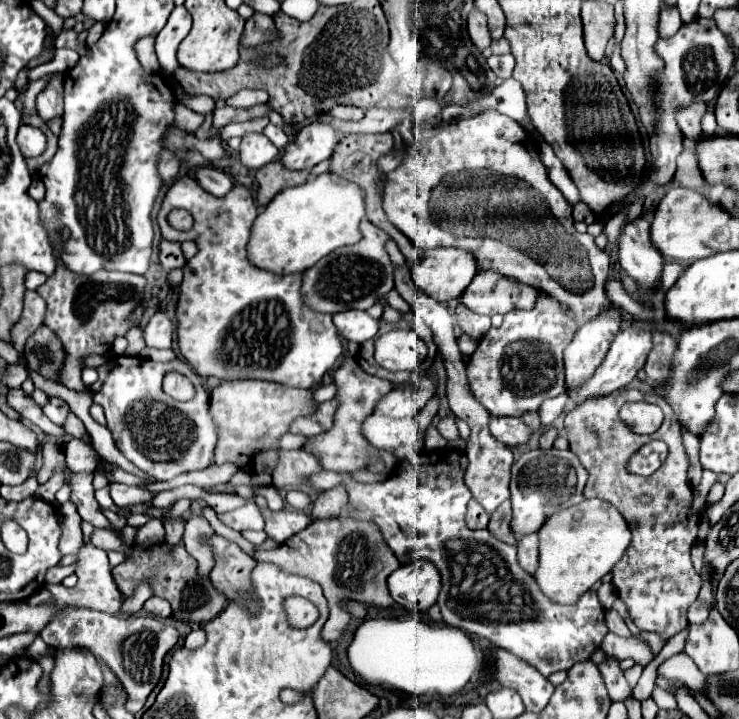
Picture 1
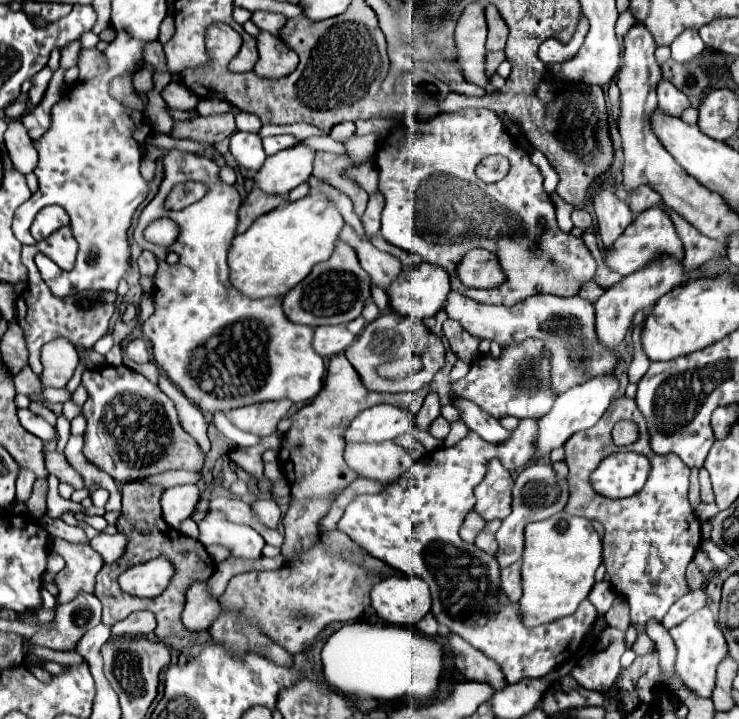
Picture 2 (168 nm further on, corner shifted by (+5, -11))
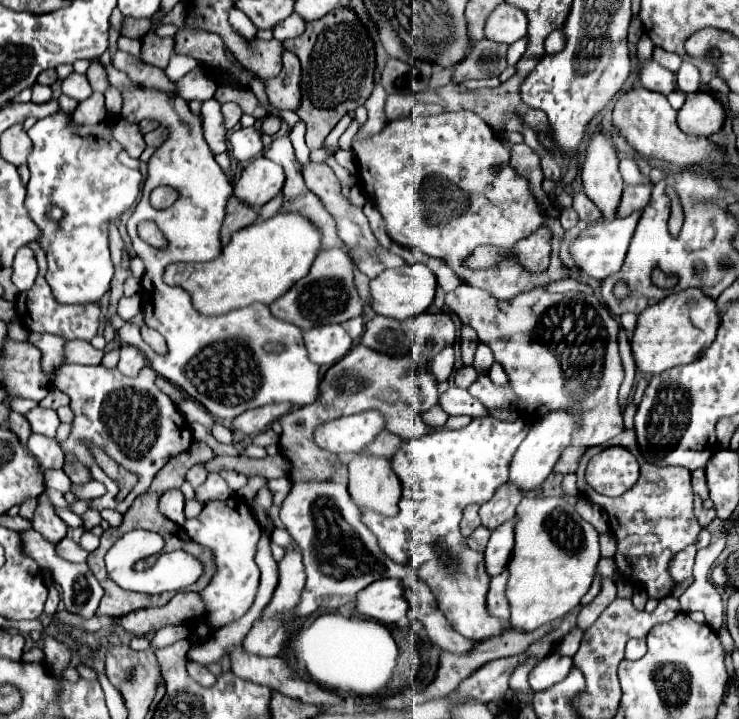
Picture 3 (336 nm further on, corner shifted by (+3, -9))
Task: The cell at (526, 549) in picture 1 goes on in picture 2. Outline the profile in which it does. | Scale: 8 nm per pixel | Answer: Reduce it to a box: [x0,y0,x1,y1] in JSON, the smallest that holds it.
[501,560,521,602]

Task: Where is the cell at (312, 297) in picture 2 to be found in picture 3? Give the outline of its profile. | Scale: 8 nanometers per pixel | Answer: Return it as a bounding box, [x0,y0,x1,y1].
[271,248,363,330]

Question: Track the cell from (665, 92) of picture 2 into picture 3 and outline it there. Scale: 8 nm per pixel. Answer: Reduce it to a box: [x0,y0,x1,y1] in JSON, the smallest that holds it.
[639,62,677,96]

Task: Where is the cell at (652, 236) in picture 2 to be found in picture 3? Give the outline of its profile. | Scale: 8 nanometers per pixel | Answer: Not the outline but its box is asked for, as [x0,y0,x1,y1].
[571,210,641,280]

